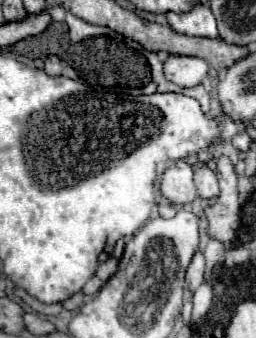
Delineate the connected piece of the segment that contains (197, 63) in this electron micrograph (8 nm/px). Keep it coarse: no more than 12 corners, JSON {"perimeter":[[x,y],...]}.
{"perimeter":[[170,55],[164,63],[168,81],[196,87],[208,75],[198,57]]}

